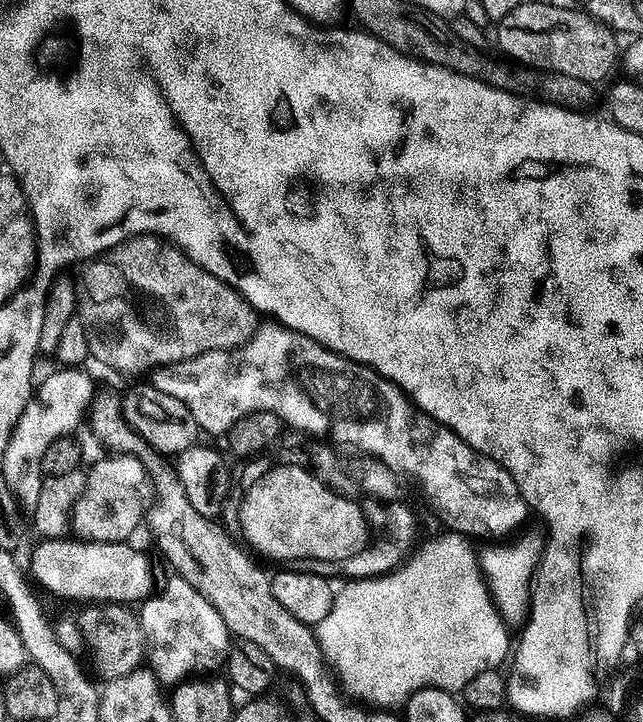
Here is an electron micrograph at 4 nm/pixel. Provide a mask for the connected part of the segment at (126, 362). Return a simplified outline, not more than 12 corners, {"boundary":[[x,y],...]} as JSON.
{"boundary":[[175,244],[84,270],[93,361],[116,372],[241,348],[258,313]]}

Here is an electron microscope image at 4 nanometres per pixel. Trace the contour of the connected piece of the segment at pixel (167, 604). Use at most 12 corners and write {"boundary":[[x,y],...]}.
{"boundary":[[169,576],[139,605],[161,685],[221,659],[222,614]]}

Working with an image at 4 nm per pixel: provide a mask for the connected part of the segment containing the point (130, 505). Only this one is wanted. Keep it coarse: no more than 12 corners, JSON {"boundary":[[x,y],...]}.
{"boundary":[[139,455],[87,469],[71,527],[119,544],[145,523],[154,484]]}

